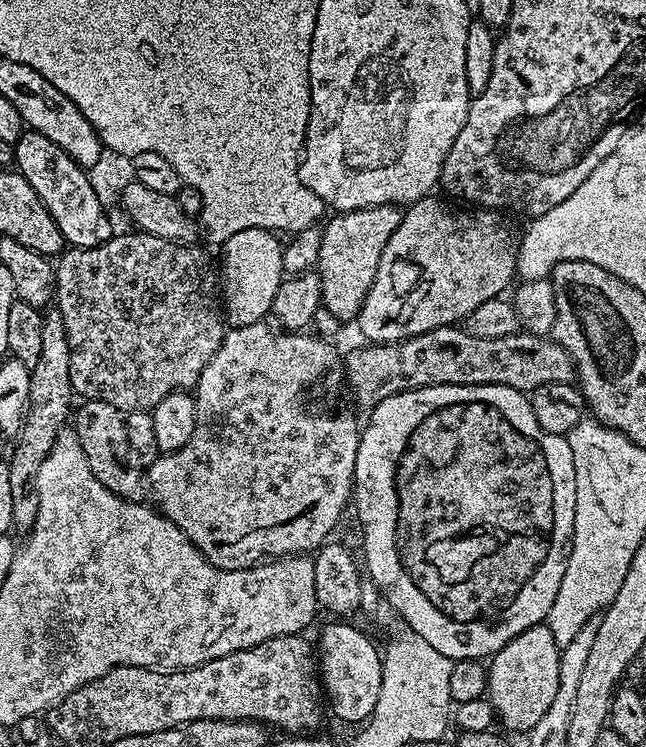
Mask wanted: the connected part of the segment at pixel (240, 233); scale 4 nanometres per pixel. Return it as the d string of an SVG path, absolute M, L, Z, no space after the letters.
M266 228L238 230L224 241L224 272L222 268L222 311L228 328L259 324L272 311L274 294L286 279L285 245L281 237Z

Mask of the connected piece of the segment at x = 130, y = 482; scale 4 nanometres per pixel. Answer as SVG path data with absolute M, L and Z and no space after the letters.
M84 400L81 405L74 412L74 427L78 442L90 462L90 470L94 470L94 478L98 478L98 482L102 482L106 490L118 494L124 500L143 501L146 496L146 480L141 469L131 463L123 464L112 453L112 447L123 449L126 444L125 413L110 406L110 402L101 400Z

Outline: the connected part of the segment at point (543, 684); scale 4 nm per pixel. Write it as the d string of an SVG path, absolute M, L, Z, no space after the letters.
M543 623L535 624L530 630L518 634L491 657L487 665L487 695L495 715L504 719L506 727L529 730L549 709L558 691L560 650L558 642L554 642L554 634L547 623Z

